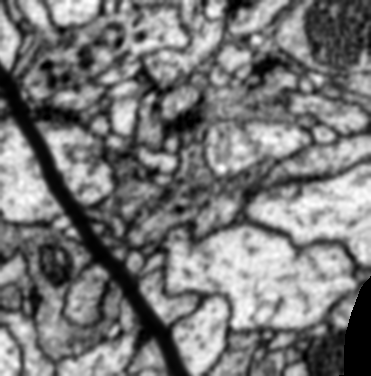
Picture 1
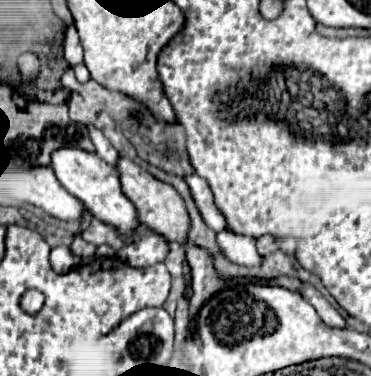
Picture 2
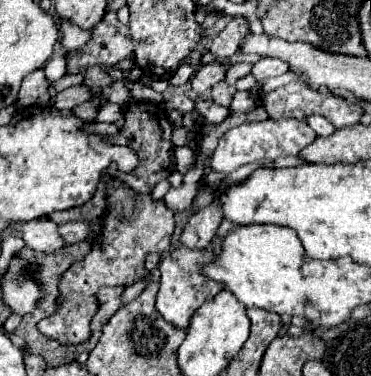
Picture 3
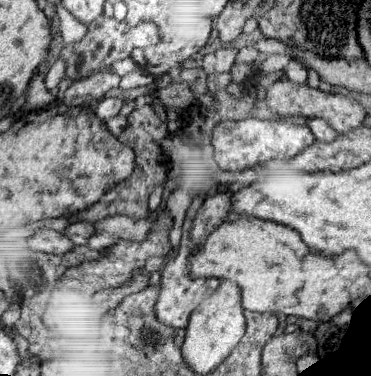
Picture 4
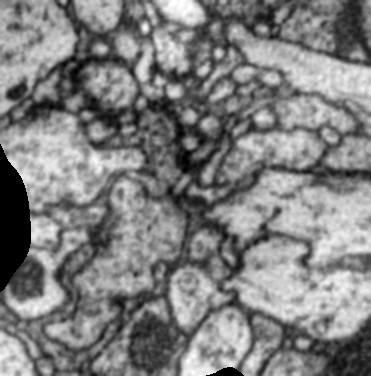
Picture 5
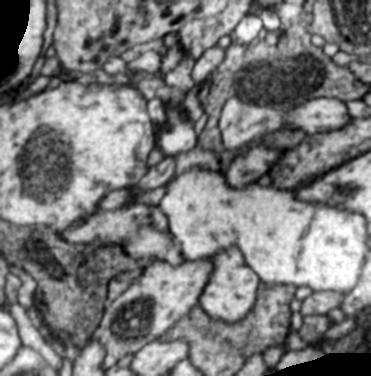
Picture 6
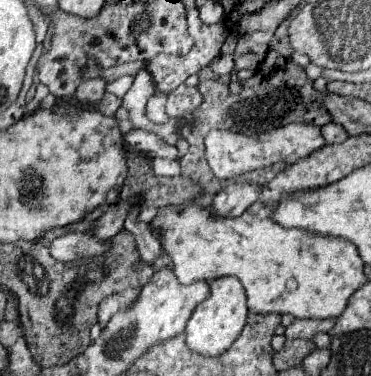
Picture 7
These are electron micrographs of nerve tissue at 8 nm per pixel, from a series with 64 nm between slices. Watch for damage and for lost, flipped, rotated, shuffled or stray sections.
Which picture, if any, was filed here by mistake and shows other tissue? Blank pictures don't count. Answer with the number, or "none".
2

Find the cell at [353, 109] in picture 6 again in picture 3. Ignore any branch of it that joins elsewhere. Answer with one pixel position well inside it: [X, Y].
[324, 129]

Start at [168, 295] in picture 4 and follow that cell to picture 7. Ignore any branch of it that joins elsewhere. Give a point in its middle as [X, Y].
[163, 310]

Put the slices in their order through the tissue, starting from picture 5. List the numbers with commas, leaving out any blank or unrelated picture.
5, 3, 4, 1, 7, 6

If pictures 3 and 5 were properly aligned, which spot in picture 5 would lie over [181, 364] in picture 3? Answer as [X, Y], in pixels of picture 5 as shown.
[185, 371]

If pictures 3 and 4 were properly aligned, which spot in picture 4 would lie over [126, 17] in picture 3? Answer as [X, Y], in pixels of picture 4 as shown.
[123, 15]

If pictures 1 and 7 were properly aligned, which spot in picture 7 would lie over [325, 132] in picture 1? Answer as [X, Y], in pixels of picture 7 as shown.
[331, 129]

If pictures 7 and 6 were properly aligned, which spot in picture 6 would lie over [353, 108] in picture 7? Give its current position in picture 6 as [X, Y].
[369, 85]

